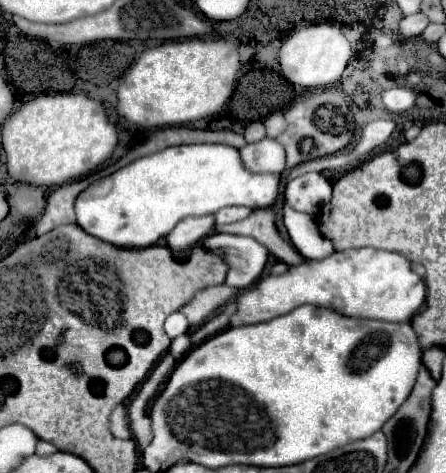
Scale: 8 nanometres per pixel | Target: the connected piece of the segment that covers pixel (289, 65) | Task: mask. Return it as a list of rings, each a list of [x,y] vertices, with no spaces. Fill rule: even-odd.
[[[313,24],[313,26],[299,30],[299,32],[293,32],[283,42],[283,46],[279,50],[281,74],[291,84],[297,84],[297,86],[305,86],[305,88],[329,86],[341,78],[351,54],[353,54],[353,48],[337,26]]]

